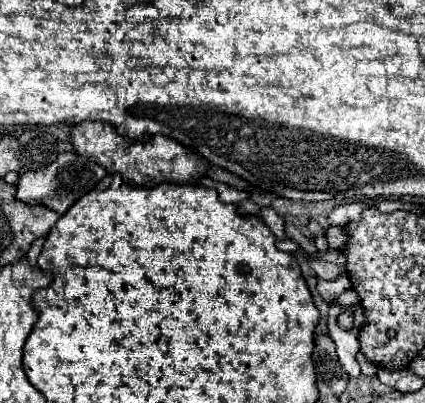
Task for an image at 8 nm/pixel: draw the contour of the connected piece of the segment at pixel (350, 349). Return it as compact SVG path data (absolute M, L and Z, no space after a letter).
M332 306L329 309L327 324L330 337L334 339L336 353L338 353L338 361L342 365L342 369L350 377L358 377L360 375L360 365L356 361L356 353L360 351L358 329L350 329L350 331L340 329L337 324L337 317L340 313L340 307Z

